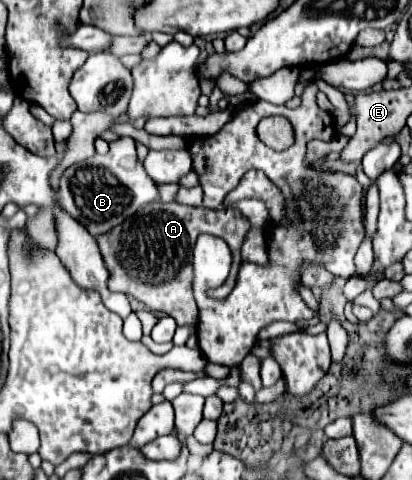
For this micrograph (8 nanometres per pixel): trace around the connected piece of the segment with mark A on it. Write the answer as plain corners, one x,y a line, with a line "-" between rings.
152,202
144,210
130,216
120,226
112,228
106,234
96,236
104,264
110,272
108,288
112,292
130,294
136,300
144,302
150,310
164,312
176,320
178,326
192,324
192,250
200,234
212,234
222,238
232,250
232,270
226,282
218,288
208,290
210,298
226,298
236,282
240,268
240,248
250,224
236,208
210,210
210,208
192,208
178,202

